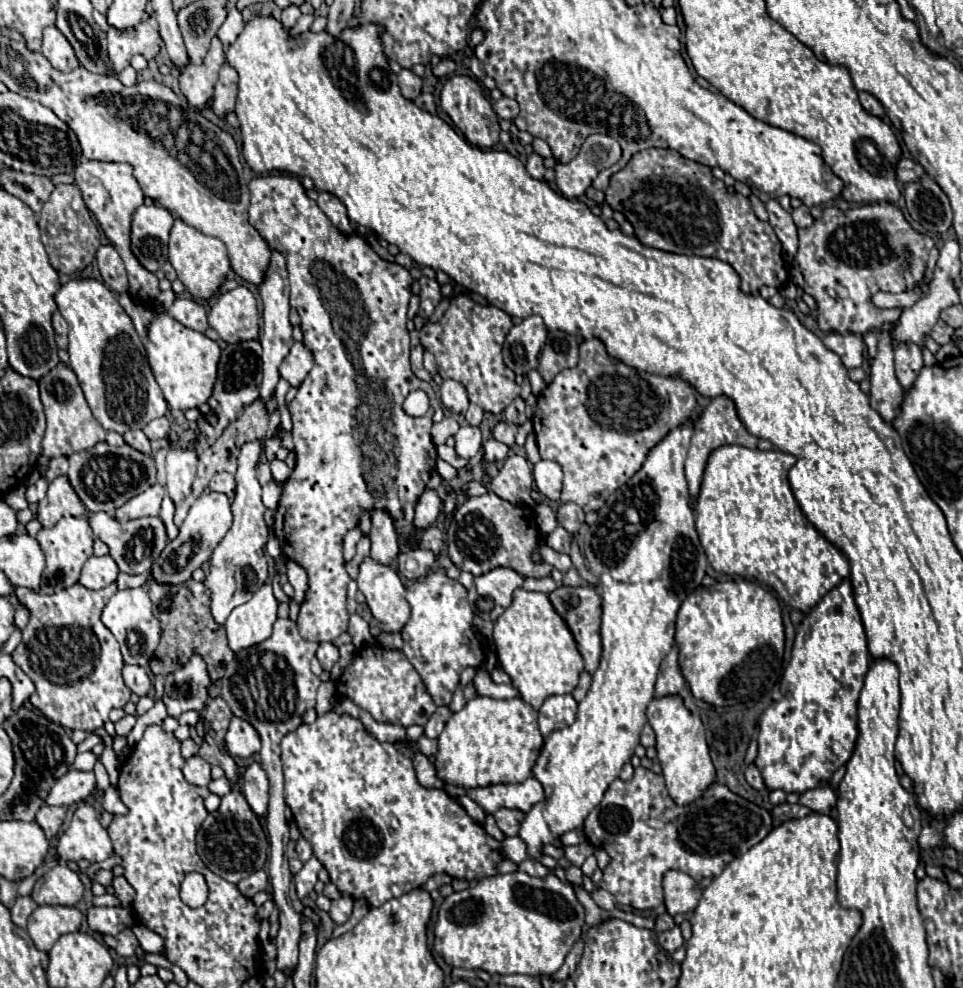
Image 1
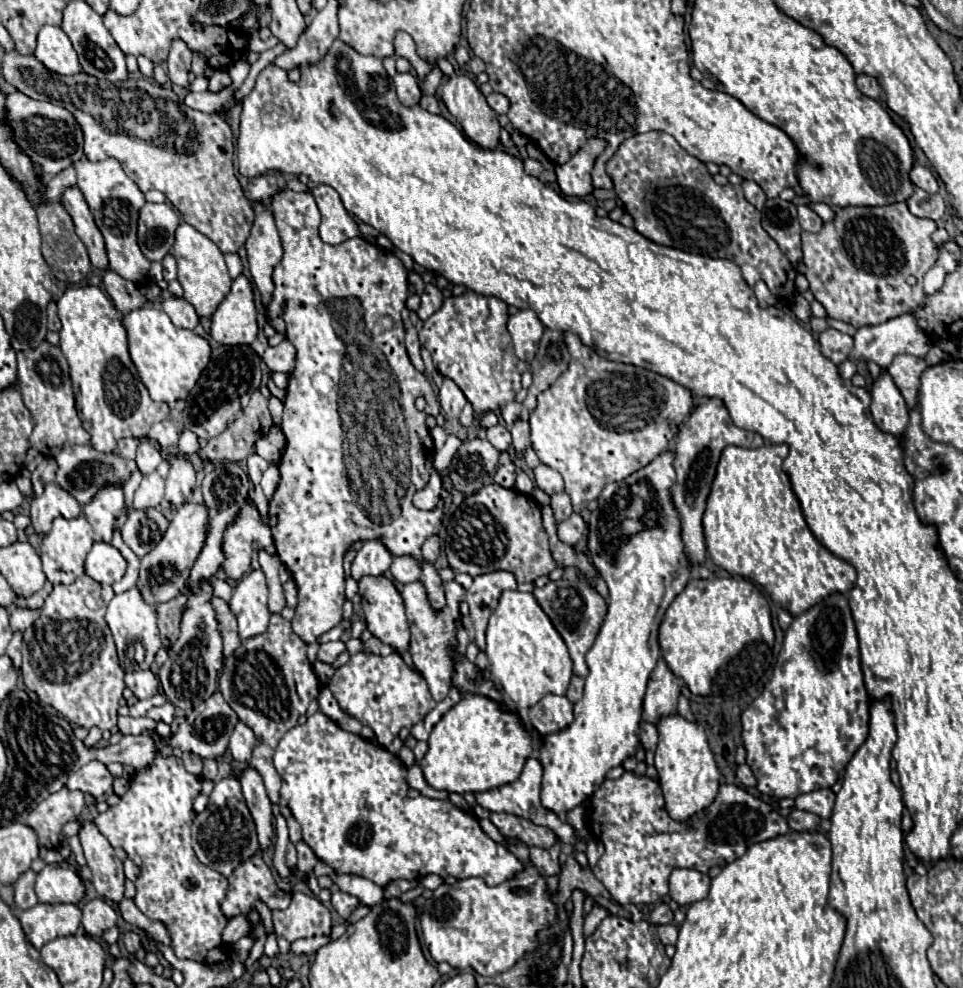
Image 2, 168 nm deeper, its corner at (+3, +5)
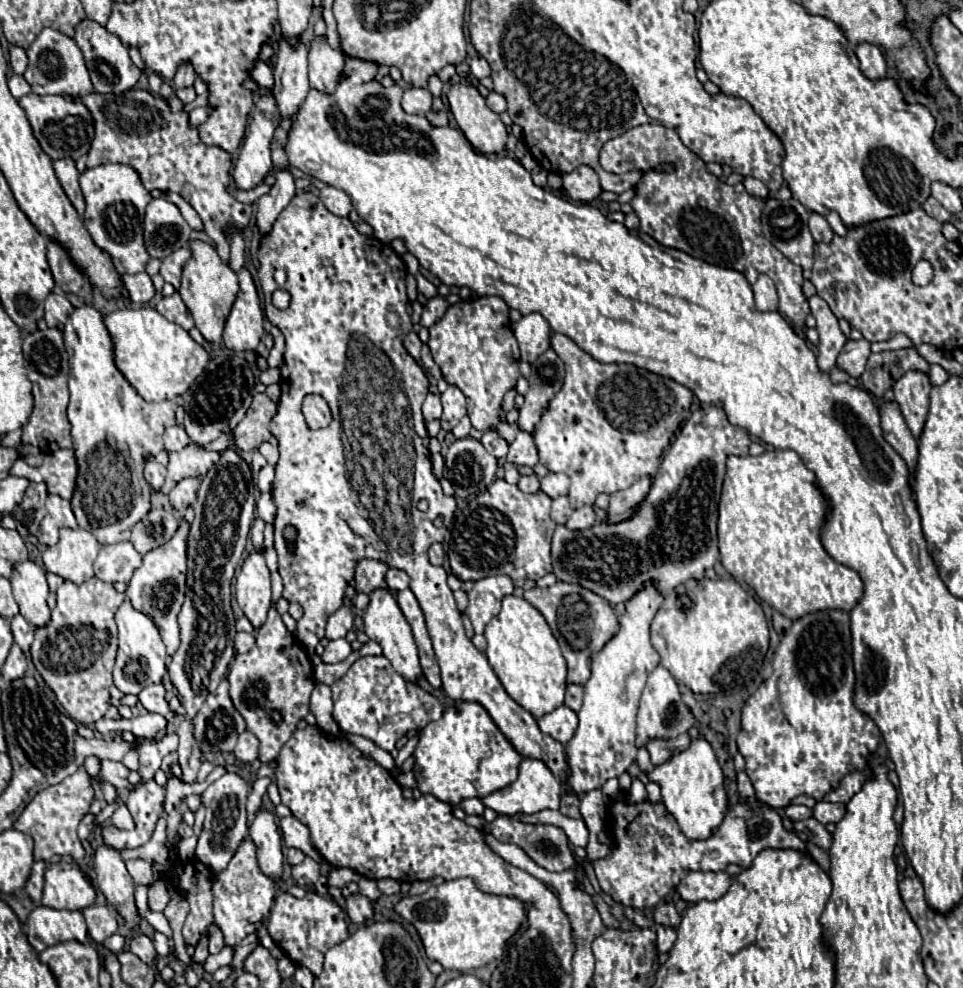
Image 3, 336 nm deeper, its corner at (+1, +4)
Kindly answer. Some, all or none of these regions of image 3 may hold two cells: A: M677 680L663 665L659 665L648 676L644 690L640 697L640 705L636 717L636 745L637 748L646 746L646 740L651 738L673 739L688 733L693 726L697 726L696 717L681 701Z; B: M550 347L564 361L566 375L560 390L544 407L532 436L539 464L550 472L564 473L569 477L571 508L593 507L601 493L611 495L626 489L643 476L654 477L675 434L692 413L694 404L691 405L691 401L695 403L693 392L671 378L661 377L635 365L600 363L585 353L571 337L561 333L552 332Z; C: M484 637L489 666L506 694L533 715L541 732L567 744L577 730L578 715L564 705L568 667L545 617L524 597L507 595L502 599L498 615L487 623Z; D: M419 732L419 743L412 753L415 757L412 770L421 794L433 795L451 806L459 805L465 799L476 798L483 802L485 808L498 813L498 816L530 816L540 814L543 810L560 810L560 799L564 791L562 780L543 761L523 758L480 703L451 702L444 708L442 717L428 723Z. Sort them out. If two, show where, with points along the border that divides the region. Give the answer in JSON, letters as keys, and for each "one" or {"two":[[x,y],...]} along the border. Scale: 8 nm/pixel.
{"A":"one","B":"one","C":{"two":[[563,704],[546,712],[536,720]]},"D":{"two":[[524,758],[518,765],[517,776],[512,782],[480,799]]}}

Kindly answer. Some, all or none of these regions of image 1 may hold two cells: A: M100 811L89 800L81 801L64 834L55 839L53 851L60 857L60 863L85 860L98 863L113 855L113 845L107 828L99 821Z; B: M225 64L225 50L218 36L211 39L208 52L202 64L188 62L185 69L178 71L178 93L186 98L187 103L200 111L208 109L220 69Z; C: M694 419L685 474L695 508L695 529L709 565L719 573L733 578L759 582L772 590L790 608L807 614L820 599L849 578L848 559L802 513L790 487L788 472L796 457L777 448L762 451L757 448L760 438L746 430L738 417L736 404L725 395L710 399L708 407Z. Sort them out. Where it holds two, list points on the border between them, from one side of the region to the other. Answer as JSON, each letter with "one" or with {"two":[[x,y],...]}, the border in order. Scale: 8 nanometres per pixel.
{"A":"one","B":"one","C":{"two":[[756,448],[749,448],[741,444],[722,444],[718,446],[706,459],[694,504]]}}

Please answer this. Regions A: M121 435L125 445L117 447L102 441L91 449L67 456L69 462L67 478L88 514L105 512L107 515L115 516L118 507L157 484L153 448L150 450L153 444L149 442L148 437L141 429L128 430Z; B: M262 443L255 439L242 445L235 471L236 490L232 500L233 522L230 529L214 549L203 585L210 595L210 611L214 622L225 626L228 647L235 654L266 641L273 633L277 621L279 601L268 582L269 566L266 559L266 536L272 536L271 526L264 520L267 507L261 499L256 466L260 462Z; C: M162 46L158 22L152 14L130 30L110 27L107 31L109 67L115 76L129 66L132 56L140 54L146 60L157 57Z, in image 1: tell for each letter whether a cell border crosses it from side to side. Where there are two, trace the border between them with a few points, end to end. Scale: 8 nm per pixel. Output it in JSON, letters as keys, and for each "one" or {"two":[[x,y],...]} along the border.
{"A":{"two":[[126,444],[139,450],[151,455]]},"B":{"two":[[267,582],[260,586],[246,602],[236,606],[229,613],[225,620],[225,625]]},"C":"one"}

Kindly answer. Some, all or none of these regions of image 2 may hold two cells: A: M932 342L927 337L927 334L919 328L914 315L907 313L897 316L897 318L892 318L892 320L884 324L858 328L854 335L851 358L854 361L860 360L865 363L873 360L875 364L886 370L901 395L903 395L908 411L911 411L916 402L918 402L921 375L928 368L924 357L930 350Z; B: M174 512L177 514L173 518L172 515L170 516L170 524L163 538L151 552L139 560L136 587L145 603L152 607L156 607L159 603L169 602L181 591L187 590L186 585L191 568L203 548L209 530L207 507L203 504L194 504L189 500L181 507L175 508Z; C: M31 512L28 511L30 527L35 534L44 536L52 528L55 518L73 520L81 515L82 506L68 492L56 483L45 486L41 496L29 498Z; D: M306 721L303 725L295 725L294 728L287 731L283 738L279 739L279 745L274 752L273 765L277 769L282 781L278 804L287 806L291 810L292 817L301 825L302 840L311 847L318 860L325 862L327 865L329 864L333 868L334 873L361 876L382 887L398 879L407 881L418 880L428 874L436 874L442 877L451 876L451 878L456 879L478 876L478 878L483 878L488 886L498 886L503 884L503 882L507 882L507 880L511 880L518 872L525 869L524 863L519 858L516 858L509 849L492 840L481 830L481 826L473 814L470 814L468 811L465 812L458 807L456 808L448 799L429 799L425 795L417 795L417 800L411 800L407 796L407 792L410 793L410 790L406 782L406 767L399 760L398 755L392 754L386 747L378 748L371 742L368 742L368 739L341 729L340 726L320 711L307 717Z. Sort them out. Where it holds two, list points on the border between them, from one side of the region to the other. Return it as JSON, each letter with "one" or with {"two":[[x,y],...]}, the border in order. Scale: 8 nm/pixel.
{"A":{"two":[[923,359],[908,353],[899,353],[886,369]]},"B":"one","C":"one","D":"one"}

